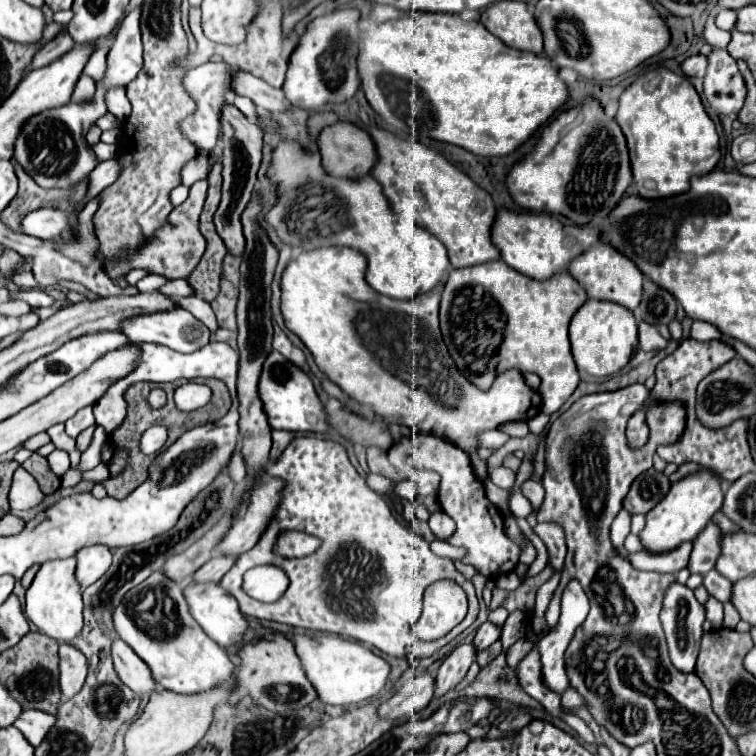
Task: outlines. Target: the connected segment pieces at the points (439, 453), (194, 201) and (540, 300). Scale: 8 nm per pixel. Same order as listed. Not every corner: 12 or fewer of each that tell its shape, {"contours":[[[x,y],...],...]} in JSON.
{"contours":[[[413,436],[411,466],[441,476],[437,500],[457,524],[463,564],[511,572],[519,548],[487,500],[471,458]],[[207,180],[119,262],[99,252],[113,280],[133,268],[187,278],[205,250],[199,234]],[[503,260],[449,274],[441,334],[489,390],[541,378],[553,414],[579,384],[571,274],[537,282]]]}

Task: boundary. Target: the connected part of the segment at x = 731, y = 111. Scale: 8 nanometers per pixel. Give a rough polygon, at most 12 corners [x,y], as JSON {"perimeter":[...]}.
{"perimeter":[[727,50],[709,54],[703,94],[717,114],[737,116],[747,86]]}

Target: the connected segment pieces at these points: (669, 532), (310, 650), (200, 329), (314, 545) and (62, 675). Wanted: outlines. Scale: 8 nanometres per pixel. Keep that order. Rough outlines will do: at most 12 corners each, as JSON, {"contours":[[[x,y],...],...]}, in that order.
{"contours":[[[713,472],[675,482],[645,516],[643,550],[695,540],[723,504]],[[297,634],[319,700],[361,704],[391,666],[355,640]],[[181,308],[131,316],[131,342],[199,350],[211,334]],[[285,530],[273,552],[281,558],[303,558],[317,552],[321,540]],[[59,646],[61,702],[71,700],[87,676],[85,656]]]}

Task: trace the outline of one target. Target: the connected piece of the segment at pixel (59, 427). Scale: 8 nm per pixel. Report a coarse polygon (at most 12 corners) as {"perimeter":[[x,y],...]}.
{"perimeter":[[65,424],[47,430],[55,448],[65,450],[71,458],[71,468],[79,466],[81,452],[77,442],[65,434]]}

